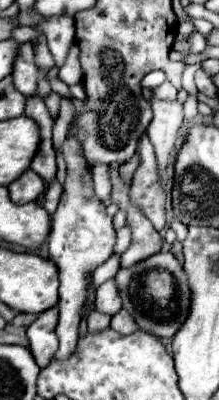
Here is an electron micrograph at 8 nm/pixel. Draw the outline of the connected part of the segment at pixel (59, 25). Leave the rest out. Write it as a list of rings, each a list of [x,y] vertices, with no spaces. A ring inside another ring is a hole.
[[[51,16],[45,18],[43,22],[33,26],[47,38],[47,46],[53,54],[55,66],[61,68],[65,64],[67,52],[71,44],[75,42],[75,28],[73,28],[73,18],[71,16]]]

